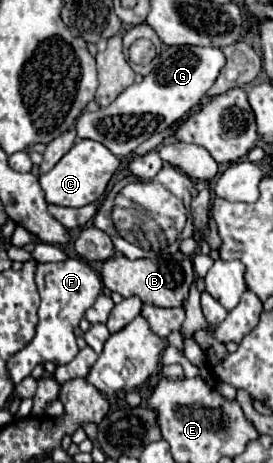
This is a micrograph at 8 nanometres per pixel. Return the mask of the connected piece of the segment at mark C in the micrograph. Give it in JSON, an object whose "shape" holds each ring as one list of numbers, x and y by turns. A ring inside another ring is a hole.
{"shape":[[76,140,74,146,62,156,62,160,48,174,40,176,46,202,58,206,86,206,98,202,104,196,104,190,118,166,118,158,104,144,94,140]]}

